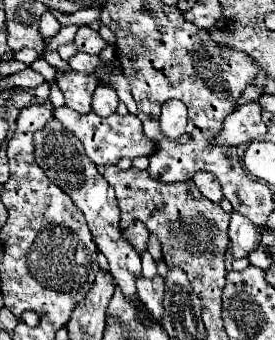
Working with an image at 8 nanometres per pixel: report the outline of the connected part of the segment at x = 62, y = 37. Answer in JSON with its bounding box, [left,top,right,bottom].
[45,25,79,51]

